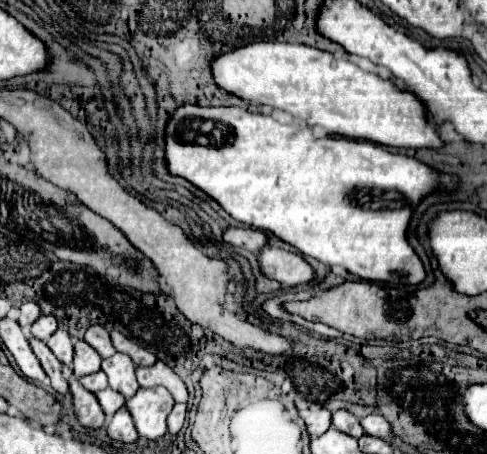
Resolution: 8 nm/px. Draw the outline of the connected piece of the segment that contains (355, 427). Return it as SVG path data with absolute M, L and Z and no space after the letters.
M336 410L332 414L332 426L354 436L354 438L360 438L364 434L362 426L360 426L360 420L350 412L350 410Z

